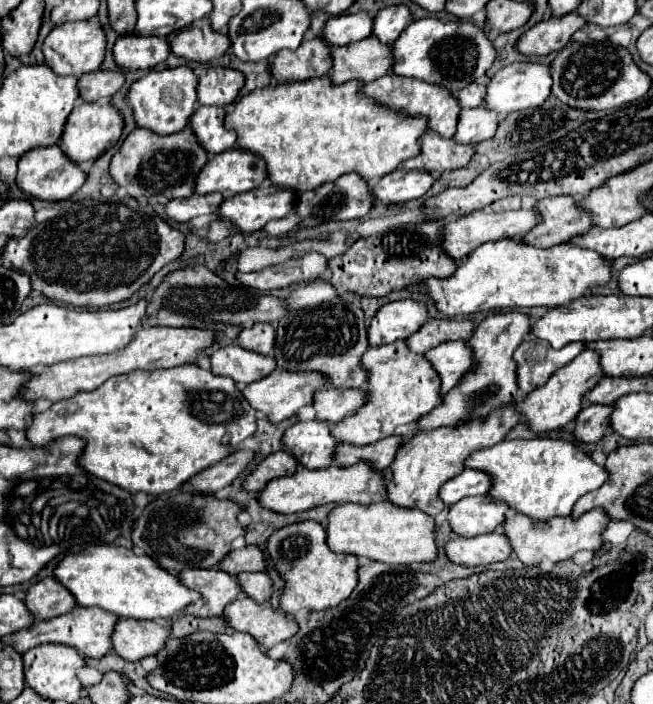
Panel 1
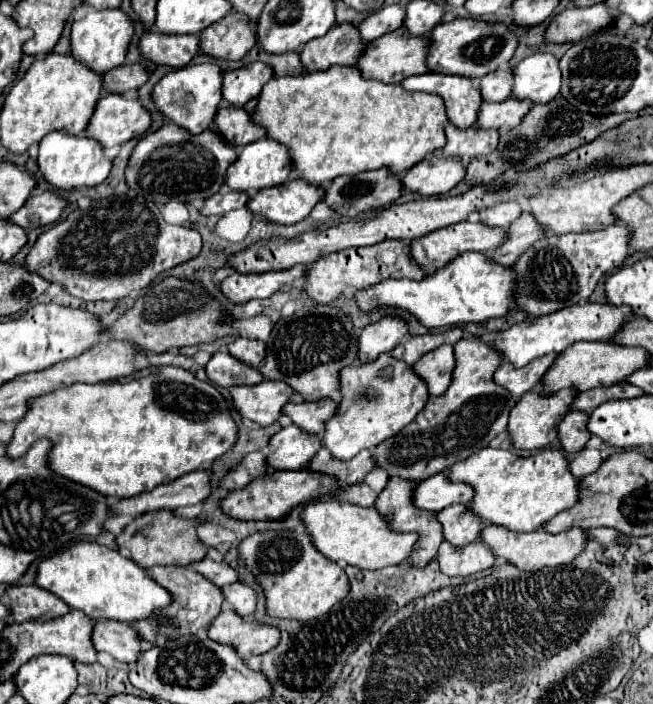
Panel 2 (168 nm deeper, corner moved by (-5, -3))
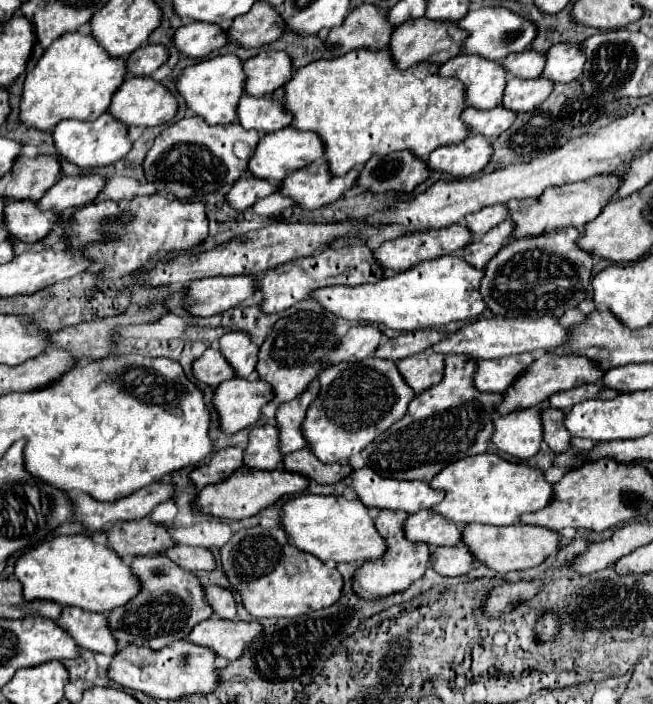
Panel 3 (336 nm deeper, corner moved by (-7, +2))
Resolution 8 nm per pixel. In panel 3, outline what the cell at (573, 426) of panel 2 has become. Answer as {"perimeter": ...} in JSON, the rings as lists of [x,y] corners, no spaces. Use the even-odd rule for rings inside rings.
{"perimeter":[[[549,405],[543,409],[543,439],[555,453],[565,453],[571,447],[571,435],[563,425],[563,415],[565,411]]]}

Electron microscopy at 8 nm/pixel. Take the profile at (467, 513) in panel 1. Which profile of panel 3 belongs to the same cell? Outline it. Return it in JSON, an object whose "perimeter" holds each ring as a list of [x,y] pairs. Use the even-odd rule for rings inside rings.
{"perimeter":[[[419,511],[405,521],[405,535],[411,541],[423,541],[429,545],[457,545],[463,541],[461,527],[443,521],[439,513]]]}

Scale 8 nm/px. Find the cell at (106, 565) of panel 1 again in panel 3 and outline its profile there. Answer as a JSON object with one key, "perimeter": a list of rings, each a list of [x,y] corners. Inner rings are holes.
{"perimeter":[[[61,535],[51,541],[45,541],[31,551],[27,551],[15,565],[15,577],[23,583],[23,597],[33,599],[51,599],[59,605],[75,605],[85,611],[95,613],[109,613],[111,609],[117,609],[119,605],[127,605],[131,597],[139,595],[139,579],[131,573],[131,567],[107,545],[95,543],[87,535]]]}

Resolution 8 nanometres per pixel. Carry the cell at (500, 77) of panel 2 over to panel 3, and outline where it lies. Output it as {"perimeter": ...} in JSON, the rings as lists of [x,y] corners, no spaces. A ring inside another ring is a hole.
{"perimeter":[[[523,51],[523,53],[511,53],[509,57],[505,57],[501,61],[501,65],[513,77],[519,77],[519,79],[535,79],[543,71],[543,59],[545,59],[545,53]]]}

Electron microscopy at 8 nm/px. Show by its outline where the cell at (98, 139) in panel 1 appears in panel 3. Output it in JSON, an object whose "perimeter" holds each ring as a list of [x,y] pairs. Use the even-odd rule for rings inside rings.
{"perimeter":[[[127,77],[121,85],[121,89],[115,91],[111,105],[107,113],[113,119],[119,119],[125,127],[159,127],[167,121],[171,121],[177,113],[177,99],[157,81],[147,77]]]}

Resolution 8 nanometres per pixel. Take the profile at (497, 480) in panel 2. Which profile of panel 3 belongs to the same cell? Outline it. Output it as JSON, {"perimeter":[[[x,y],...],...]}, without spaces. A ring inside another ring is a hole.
{"perimeter":[[[481,453],[465,457],[447,465],[429,483],[433,489],[443,489],[445,499],[433,507],[433,511],[443,517],[467,525],[467,523],[487,523],[487,525],[513,525],[523,513],[539,511],[553,499],[553,483],[549,483],[539,467],[529,467],[525,463],[505,461],[497,453]]]}

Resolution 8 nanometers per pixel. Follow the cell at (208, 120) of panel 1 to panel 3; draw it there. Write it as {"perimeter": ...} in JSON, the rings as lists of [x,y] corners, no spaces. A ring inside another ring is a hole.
{"perimeter":[[[243,95],[237,109],[237,121],[245,129],[255,129],[259,133],[271,133],[283,129],[291,123],[291,115],[283,111],[283,103],[269,97]]]}

